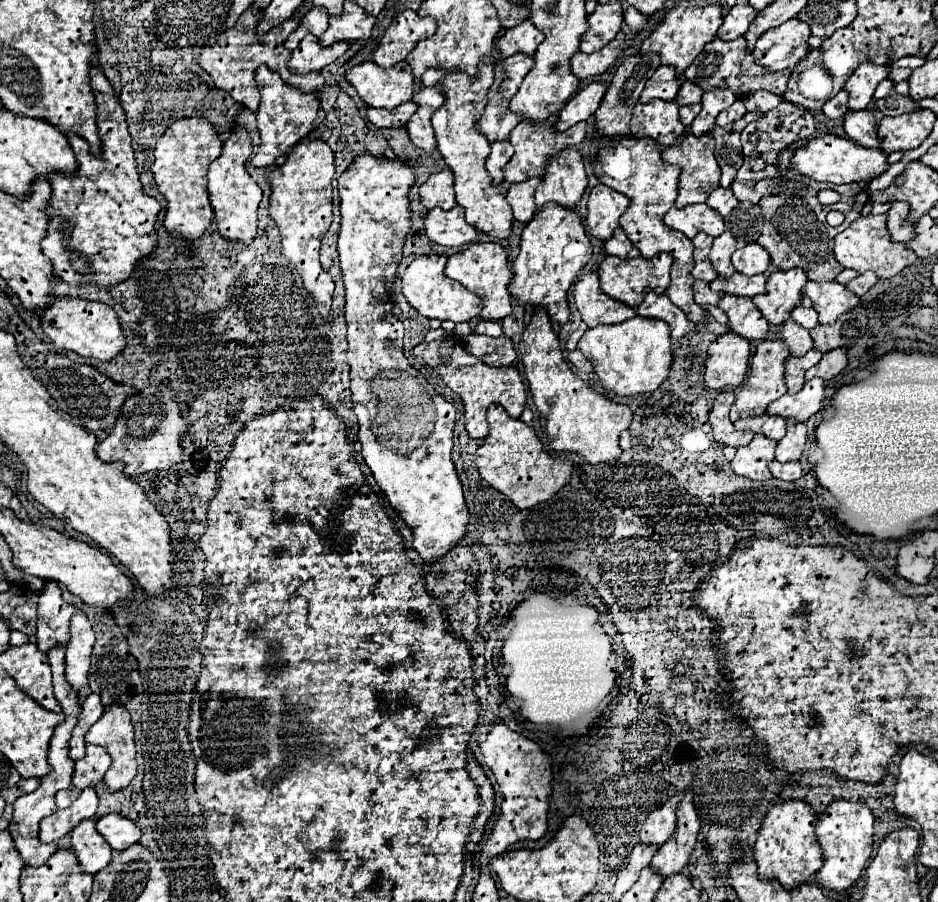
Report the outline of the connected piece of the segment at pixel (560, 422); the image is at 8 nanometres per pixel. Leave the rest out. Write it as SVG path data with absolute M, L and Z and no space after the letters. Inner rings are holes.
M538 308L530 326L520 340L520 354L524 374L548 436L548 446L554 452L580 454L590 464L612 462L622 454L618 446L620 434L632 424L632 410L618 404L604 394L594 392L582 378L578 378L564 362L558 336L552 330L550 318L544 308Z

